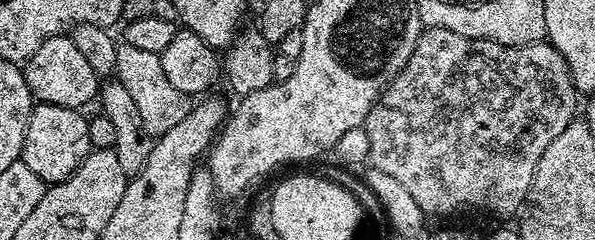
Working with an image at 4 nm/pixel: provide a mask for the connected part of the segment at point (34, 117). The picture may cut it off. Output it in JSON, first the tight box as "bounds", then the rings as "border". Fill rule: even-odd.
{"bounds":[20,102,92,184],"border":[[[37,102],[33,111],[30,112],[20,161],[25,162],[27,168],[31,168],[31,172],[35,172],[35,176],[39,176],[39,180],[43,180],[46,184],[62,182],[70,178],[75,172],[75,168],[79,168],[81,161],[89,154],[92,147],[91,137],[88,135],[89,118],[81,114],[84,113],[80,109],[50,102]]]}

